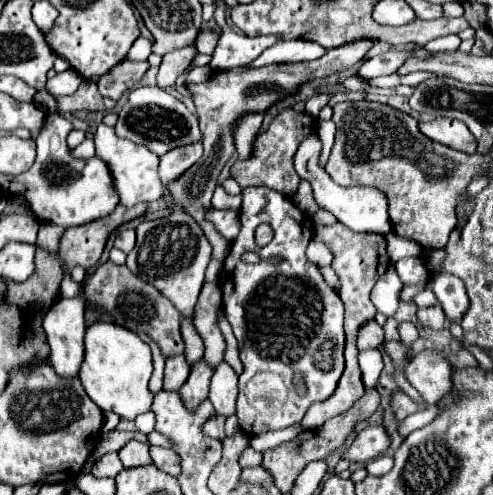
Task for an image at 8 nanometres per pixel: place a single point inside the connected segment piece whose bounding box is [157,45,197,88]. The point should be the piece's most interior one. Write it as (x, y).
(173, 64)

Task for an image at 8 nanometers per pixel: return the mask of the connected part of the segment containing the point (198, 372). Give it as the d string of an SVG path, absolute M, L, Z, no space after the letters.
M205 359L197 361L193 367L191 367L191 375L189 379L183 383L183 387L179 389L185 405L189 409L195 409L195 405L199 405L199 401L205 401L207 399L207 393L209 393L209 379L213 375L213 367L209 367L205 363Z

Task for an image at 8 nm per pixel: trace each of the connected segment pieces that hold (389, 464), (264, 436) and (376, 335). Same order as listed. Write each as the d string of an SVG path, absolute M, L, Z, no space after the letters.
M381 455L381 457L373 459L373 461L369 461L367 465L375 465L371 475L385 475L387 471L391 471L391 469L393 469L393 459L391 459L391 457L387 457L387 455Z
M295 423L295 425L289 425L285 429L279 429L279 431L265 431L255 437L251 437L250 444L255 451L267 451L267 449L275 449L283 443L289 443L293 441L297 435L301 435L305 429L301 423Z
M375 321L365 323L359 329L359 337L357 337L357 347L363 349L373 349L373 347L381 347L383 345L383 327L377 325Z

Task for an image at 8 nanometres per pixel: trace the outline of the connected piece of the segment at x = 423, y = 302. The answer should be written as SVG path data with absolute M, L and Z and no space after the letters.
M425 287L423 291L419 291L419 293L413 297L413 301L415 301L417 307L431 307L431 305L437 303L437 297L433 295L433 291L431 291L429 287Z

